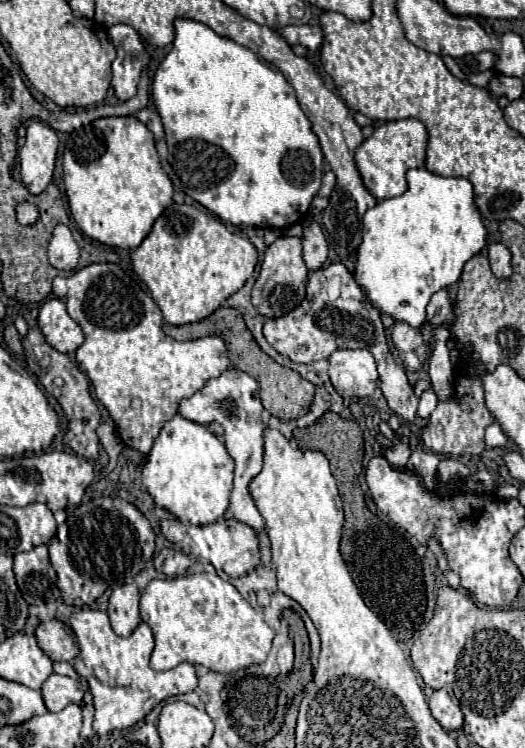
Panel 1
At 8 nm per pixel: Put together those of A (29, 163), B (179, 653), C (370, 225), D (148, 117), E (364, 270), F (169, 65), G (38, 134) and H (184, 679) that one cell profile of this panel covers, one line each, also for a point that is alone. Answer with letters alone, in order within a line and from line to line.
A G
B
C E
D
F
H

